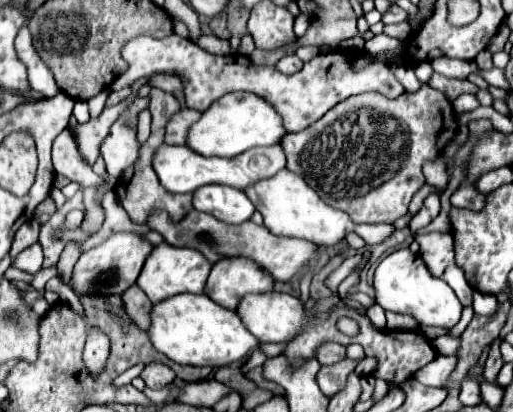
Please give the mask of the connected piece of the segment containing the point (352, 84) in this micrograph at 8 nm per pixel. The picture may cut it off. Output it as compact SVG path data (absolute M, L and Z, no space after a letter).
M139 35L133 37L131 43L127 41L125 47L121 49L121 57L129 63L129 69L113 83L111 89L117 91L121 87L131 87L135 79L145 79L151 77L153 73L177 73L177 77L183 83L187 107L205 111L213 99L219 99L225 93L249 91L259 95L261 99L271 103L275 111L279 111L287 133L297 133L309 127L311 123L315 123L317 119L321 119L331 107L335 107L339 101L351 95L377 91L389 97L389 81L397 81L389 71L389 67L375 63L363 69L361 73L353 73L351 65L359 55L361 53L353 55L353 51L337 49L331 53L317 55L315 59L305 63L301 71L293 75L283 75L275 67L257 67L253 63L247 63L247 57L239 53L227 57L211 55L201 47L197 47L193 41L183 39L179 35L171 35L163 39L155 39L151 35Z

